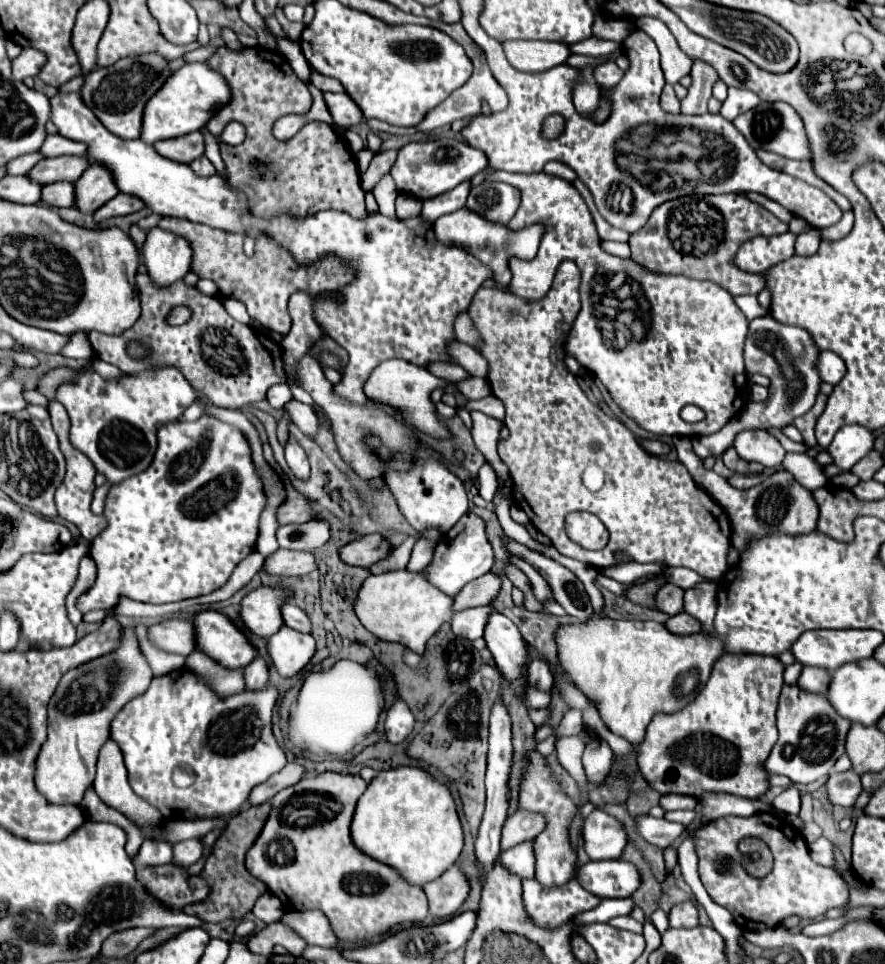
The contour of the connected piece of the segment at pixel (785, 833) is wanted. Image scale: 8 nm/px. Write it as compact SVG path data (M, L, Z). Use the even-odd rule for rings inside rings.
M758 813L758 815L752 815L752 817L724 817L724 819L718 819L718 821L706 825L706 827L702 827L696 835L696 853L698 853L698 859L700 859L700 863L698 863L700 879L702 879L708 895L718 905L726 907L732 913L734 921L738 923L738 927L742 931L776 927L788 915L800 915L802 919L814 919L814 917L824 915L828 909L844 907L850 901L846 881L834 869L816 865L808 855L808 845L802 839L800 831L796 831L784 817L778 817L774 813L772 815L770 813ZM748 835L750 837L762 837L768 843L768 847L772 849L772 855L774 855L774 869L762 879L752 877L742 865L742 853L738 851L738 841L748 837Z

